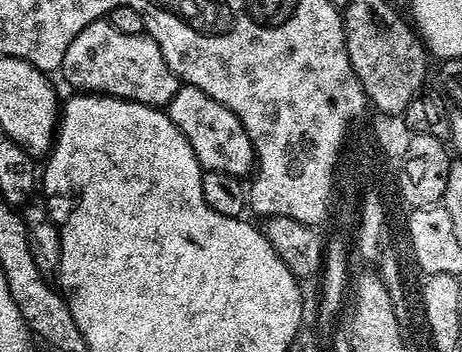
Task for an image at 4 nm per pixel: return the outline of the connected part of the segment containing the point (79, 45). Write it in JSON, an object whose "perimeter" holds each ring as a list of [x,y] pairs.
{"perimeter":[[[99,20],[88,24],[80,36],[68,44],[68,52],[64,52],[62,61],[61,77],[66,77],[66,82],[78,92],[87,94],[109,94],[112,98],[126,98],[129,102],[139,102],[145,106],[157,106],[159,108],[169,107],[172,96],[177,92],[180,80],[168,68],[160,48],[155,44],[154,39],[145,33],[136,36],[124,36],[124,32],[116,32],[109,20]]]}

